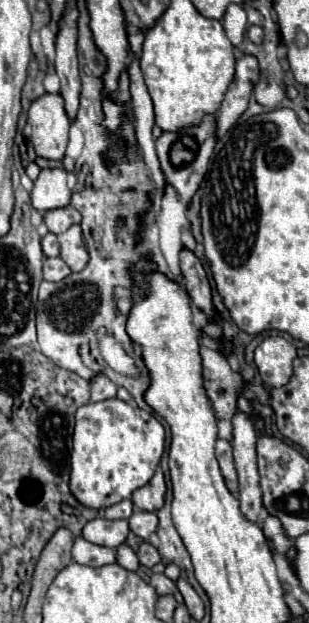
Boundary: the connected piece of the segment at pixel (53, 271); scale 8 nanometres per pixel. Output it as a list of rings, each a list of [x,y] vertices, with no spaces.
[[[59,257],[47,259],[45,265],[43,265],[43,279],[45,281],[63,281],[69,273],[71,273],[71,269]]]

